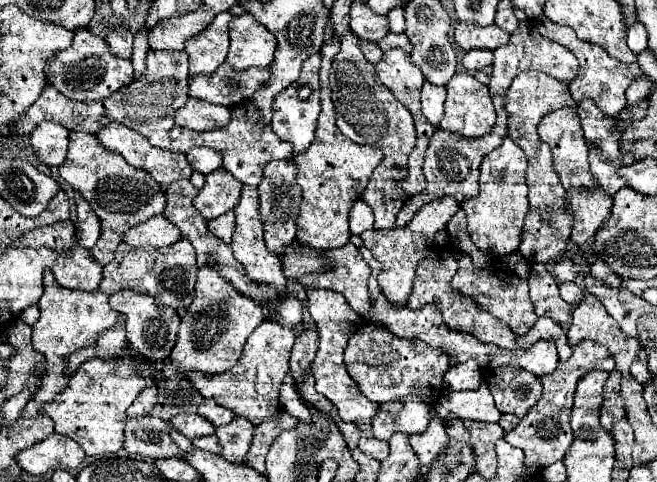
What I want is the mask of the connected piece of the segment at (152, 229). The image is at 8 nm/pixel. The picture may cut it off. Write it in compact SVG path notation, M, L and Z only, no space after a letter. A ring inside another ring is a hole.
M155 215L145 223L135 225L123 235L123 243L129 243L133 247L167 247L179 239L179 227L169 223L163 215Z

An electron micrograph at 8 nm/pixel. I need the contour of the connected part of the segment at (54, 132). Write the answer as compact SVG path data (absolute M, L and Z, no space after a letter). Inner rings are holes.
M41 123L31 133L31 147L35 157L47 167L59 167L67 155L67 135L65 127L57 123Z

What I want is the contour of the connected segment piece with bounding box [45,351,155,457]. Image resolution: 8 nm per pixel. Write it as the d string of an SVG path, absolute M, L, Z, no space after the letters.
M131 351L127 357L107 361L91 359L89 363L83 363L69 379L67 389L63 389L63 393L59 393L55 401L45 407L45 413L55 421L55 431L77 441L89 457L109 455L123 449L125 411L145 387L155 383L155 377L143 375L141 367L143 361Z

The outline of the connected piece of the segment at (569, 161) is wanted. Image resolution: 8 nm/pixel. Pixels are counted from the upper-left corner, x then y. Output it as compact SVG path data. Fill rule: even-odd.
M557 109L547 113L541 123L539 123L539 135L541 139L551 147L553 151L553 163L555 163L555 171L561 177L561 185L567 191L579 191L579 189L587 189L587 191L597 191L601 189L599 183L595 181L595 177L589 171L589 163L587 163L587 143L581 131L581 121L579 115L573 109Z

